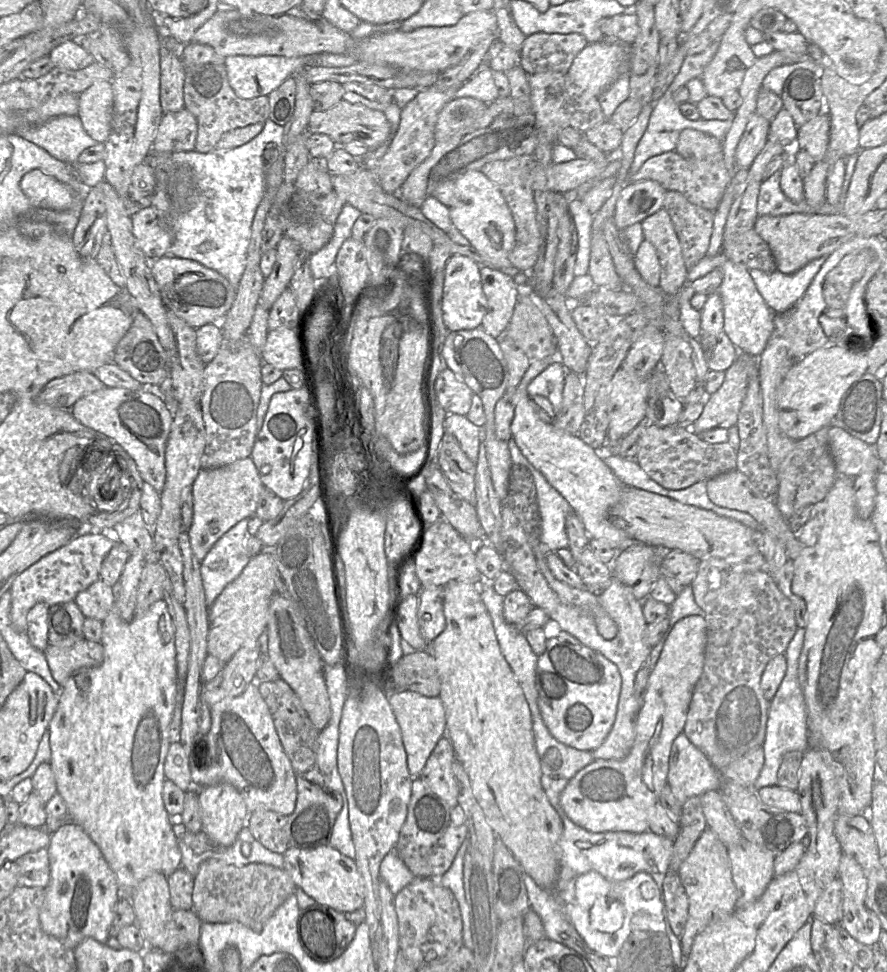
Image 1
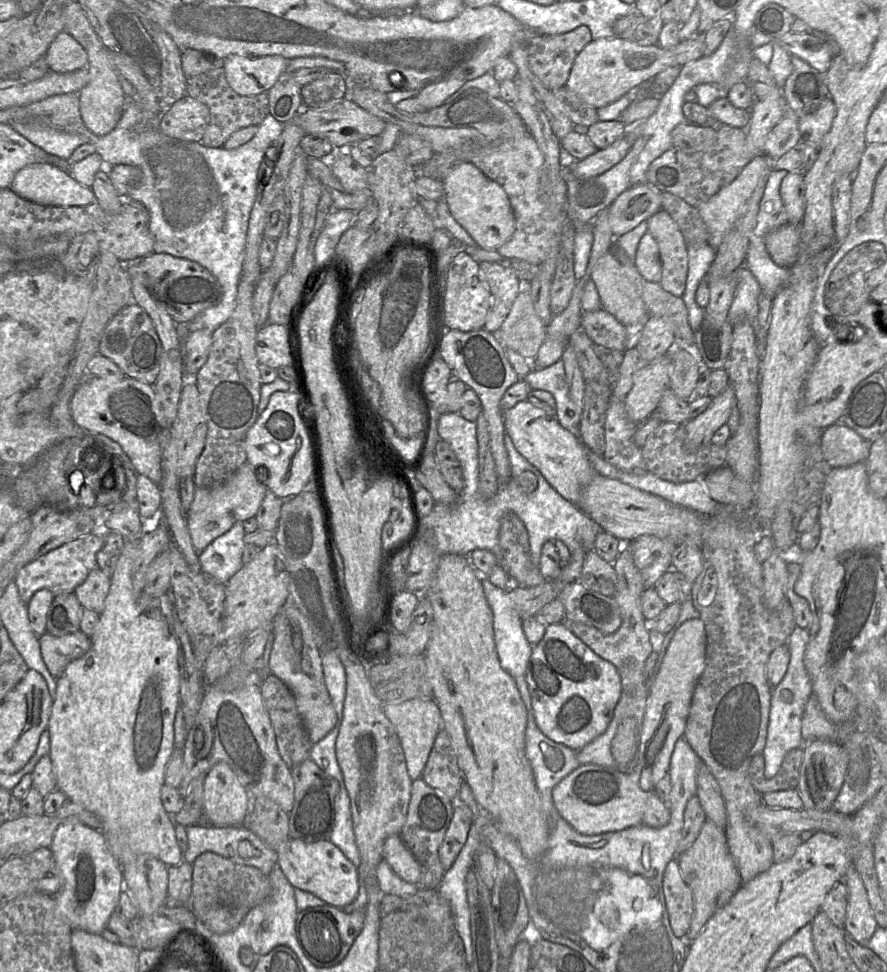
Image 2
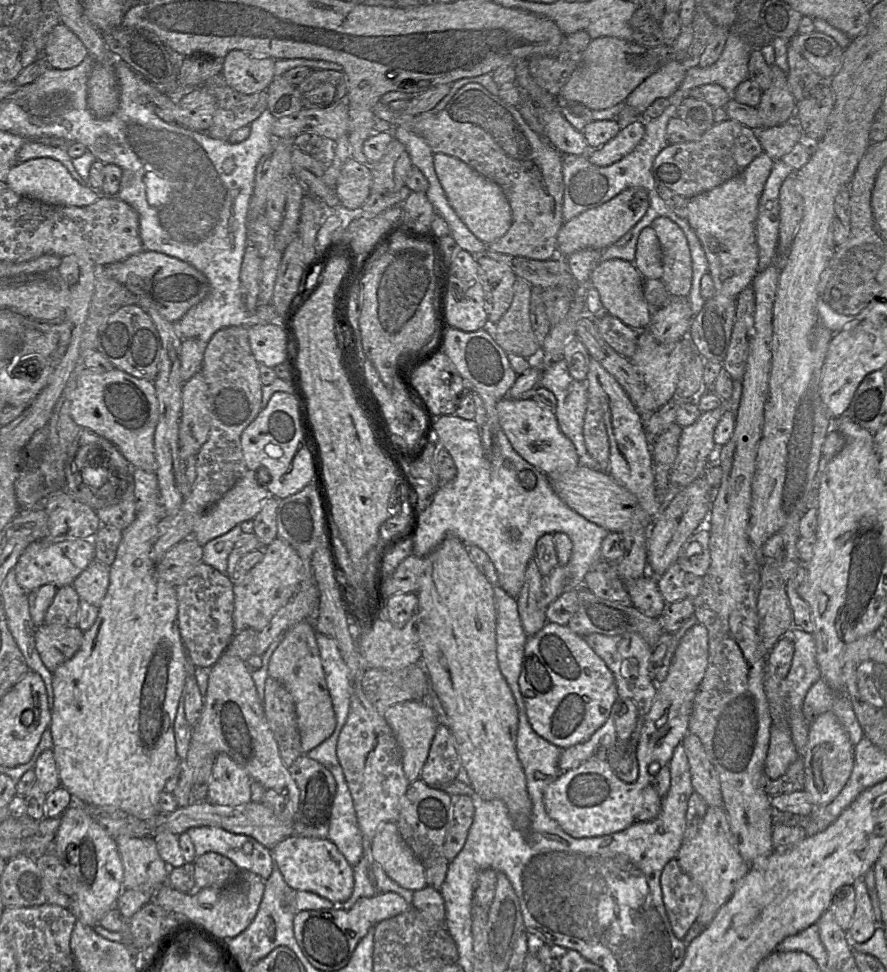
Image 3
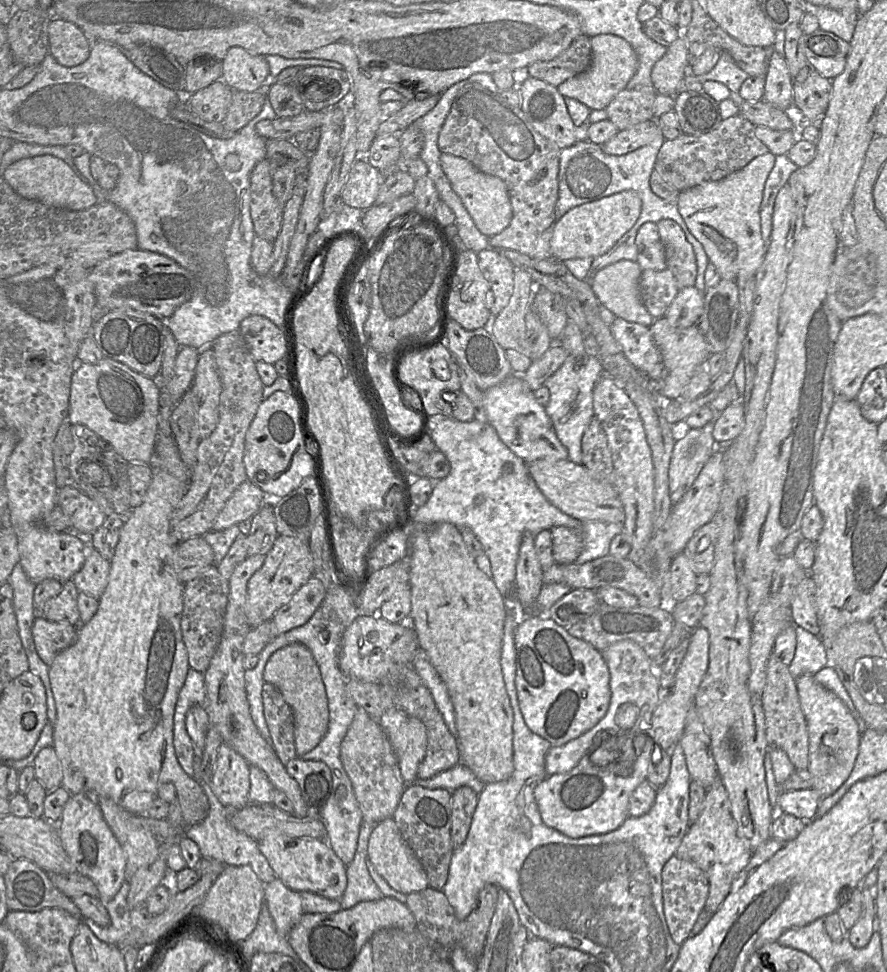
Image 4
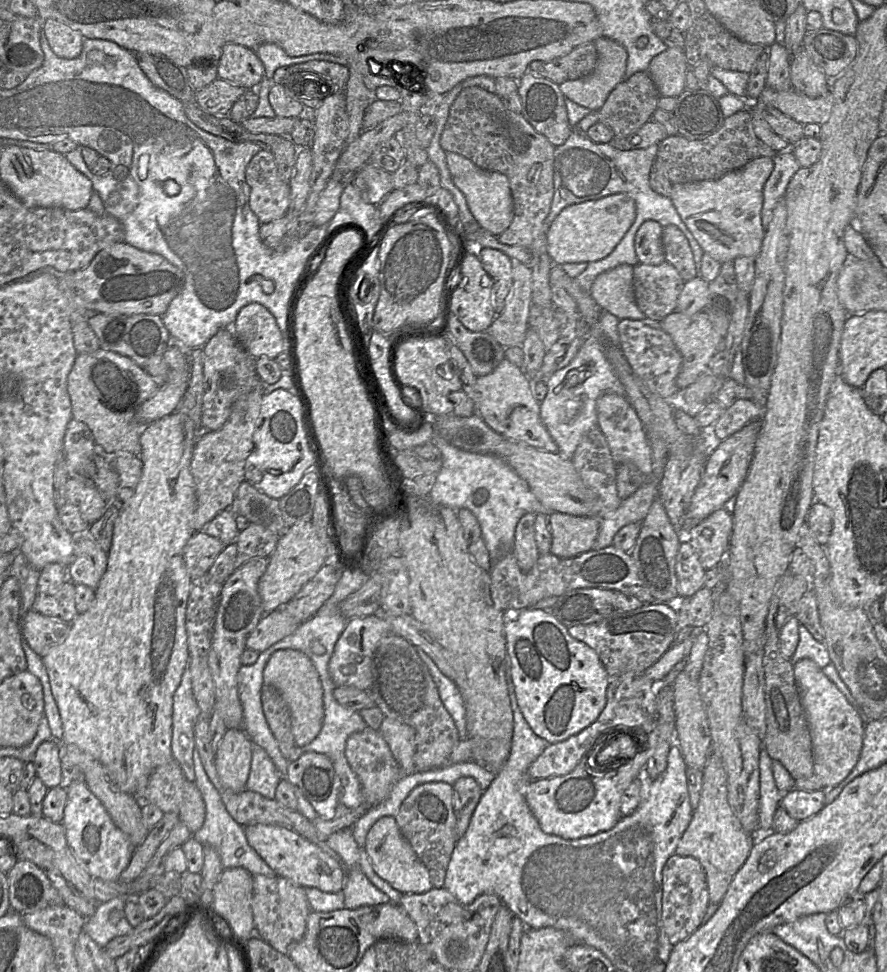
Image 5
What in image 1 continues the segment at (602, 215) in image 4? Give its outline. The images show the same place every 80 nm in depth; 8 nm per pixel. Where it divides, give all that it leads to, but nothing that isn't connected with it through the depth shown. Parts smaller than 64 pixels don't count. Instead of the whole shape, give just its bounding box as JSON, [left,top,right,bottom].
[613,180,665,230]

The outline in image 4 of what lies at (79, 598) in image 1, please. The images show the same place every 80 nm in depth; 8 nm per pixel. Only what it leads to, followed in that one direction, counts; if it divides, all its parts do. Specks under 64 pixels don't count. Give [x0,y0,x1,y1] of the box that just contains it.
[71,546,110,600]

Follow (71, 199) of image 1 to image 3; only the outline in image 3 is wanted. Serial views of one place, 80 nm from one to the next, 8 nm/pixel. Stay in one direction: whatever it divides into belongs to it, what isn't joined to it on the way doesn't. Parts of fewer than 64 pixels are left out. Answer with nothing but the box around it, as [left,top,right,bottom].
[5,158,102,207]

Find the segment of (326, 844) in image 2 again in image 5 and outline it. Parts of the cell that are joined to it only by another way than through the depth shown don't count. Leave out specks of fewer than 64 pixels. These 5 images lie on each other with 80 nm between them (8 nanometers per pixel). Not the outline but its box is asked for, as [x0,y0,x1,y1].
[244,824,347,893]

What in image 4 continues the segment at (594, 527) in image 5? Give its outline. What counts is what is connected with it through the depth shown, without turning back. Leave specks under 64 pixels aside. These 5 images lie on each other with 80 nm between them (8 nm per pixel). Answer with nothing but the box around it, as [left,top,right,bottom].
[551,526,584,563]

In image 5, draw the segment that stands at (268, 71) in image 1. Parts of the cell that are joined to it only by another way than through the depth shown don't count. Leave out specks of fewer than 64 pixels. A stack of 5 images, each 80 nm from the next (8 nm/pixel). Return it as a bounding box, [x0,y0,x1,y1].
[217,44,264,89]

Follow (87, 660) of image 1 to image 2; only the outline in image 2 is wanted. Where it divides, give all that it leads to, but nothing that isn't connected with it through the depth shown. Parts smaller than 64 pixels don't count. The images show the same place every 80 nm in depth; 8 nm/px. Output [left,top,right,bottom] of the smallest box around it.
[39,630,91,679]

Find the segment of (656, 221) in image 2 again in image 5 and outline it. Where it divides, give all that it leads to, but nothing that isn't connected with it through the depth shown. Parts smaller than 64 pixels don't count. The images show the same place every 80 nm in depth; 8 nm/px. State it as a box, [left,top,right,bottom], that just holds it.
[662,225,697,282]

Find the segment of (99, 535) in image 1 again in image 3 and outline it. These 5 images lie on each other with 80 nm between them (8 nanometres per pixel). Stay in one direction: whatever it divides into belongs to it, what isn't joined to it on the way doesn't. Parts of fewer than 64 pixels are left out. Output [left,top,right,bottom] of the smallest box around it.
[14,539,95,593]

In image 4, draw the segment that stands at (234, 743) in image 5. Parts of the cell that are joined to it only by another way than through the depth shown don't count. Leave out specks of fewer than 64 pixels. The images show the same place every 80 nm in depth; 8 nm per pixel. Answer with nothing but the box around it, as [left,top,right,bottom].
[210,742,250,810]

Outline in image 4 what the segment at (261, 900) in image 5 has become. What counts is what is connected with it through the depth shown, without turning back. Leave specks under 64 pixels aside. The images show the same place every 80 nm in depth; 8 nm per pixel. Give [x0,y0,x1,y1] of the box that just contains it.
[264,878,304,938]

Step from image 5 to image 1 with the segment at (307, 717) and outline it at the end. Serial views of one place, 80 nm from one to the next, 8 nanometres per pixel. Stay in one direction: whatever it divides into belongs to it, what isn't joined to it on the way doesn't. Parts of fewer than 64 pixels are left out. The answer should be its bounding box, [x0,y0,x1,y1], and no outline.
[265,594,331,732]

